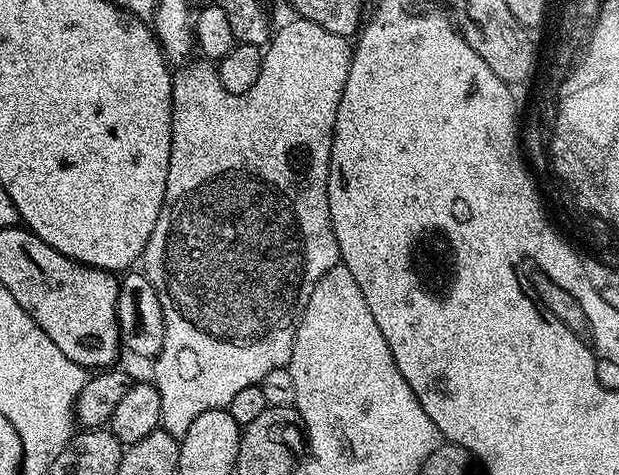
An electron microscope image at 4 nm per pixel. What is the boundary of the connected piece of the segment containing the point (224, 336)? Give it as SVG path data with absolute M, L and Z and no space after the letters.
M305 17L291 20L273 32L263 50L262 72L258 75L258 83L254 83L254 87L250 87L246 95L230 95L226 87L218 83L208 85L210 69L207 64L185 64L172 79L170 171L166 175L166 195L158 223L154 223L154 231L144 248L142 269L157 292L165 319L165 343L162 344L161 353L150 365L151 380L162 399L160 424L171 437L177 439L186 435L190 423L194 423L194 419L202 415L202 411L227 409L230 399L234 399L234 395L238 395L242 387L259 385L262 379L266 379L266 375L270 375L270 371L287 366L294 351L294 339L302 311L306 311L306 303L310 303L310 295L314 287L318 287L318 279L322 279L322 275L326 275L326 271L330 271L335 265L341 264L338 239L334 235L330 219L328 168L338 103L342 103L346 75L350 75L353 46L349 38L334 35L334 31L326 31L326 27L318 27L318 23L310 23Z

